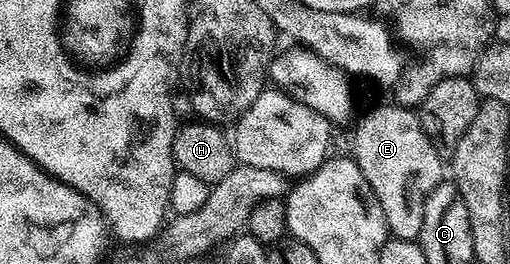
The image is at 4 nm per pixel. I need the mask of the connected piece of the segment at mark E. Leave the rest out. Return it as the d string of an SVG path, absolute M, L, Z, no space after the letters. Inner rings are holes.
M395 103L370 110L356 127L350 153L382 207L389 234L398 241L416 241L422 231L426 199L446 177L442 154L422 131L419 116Z

